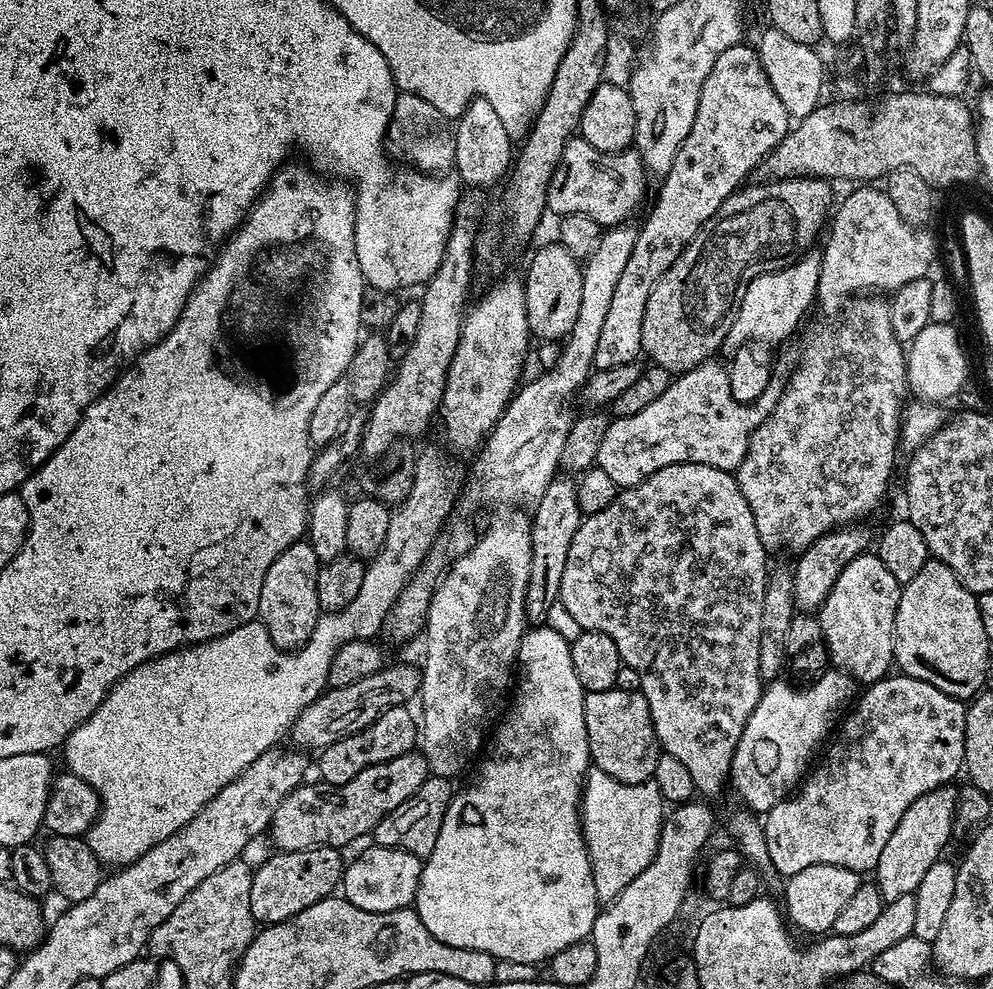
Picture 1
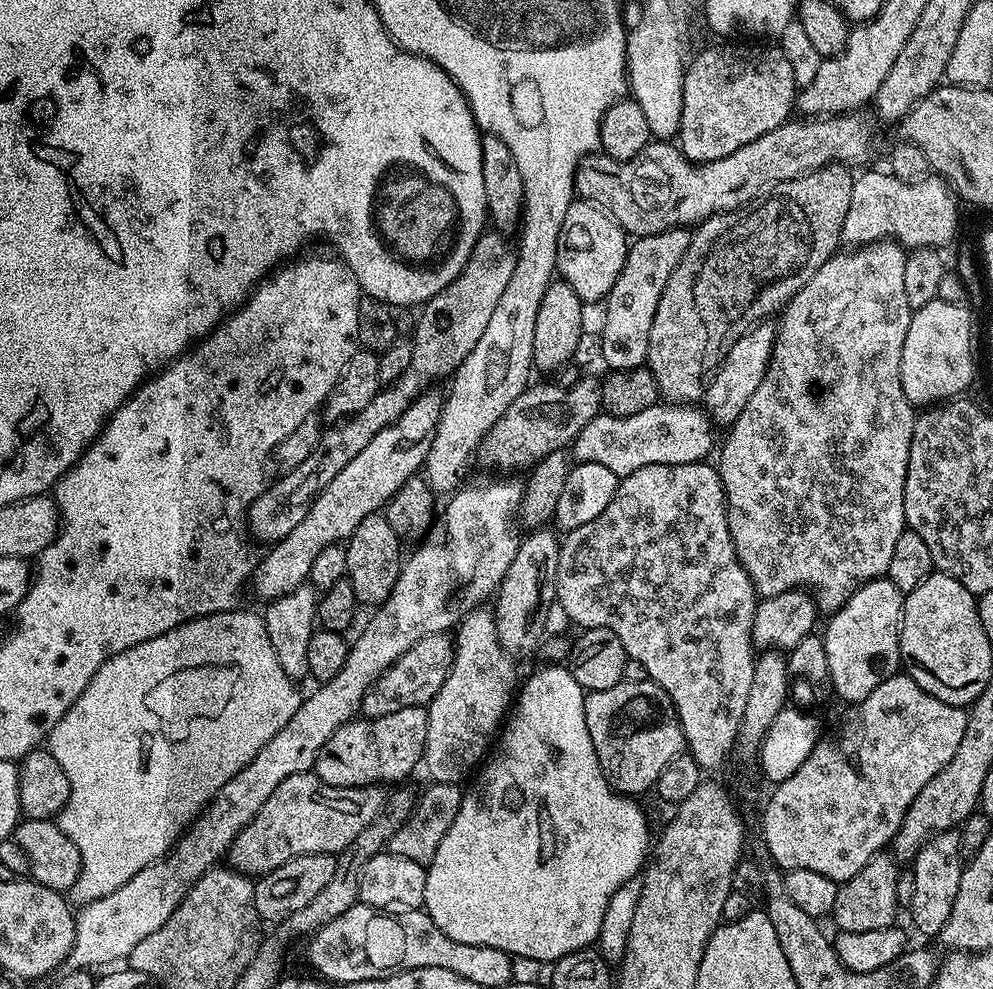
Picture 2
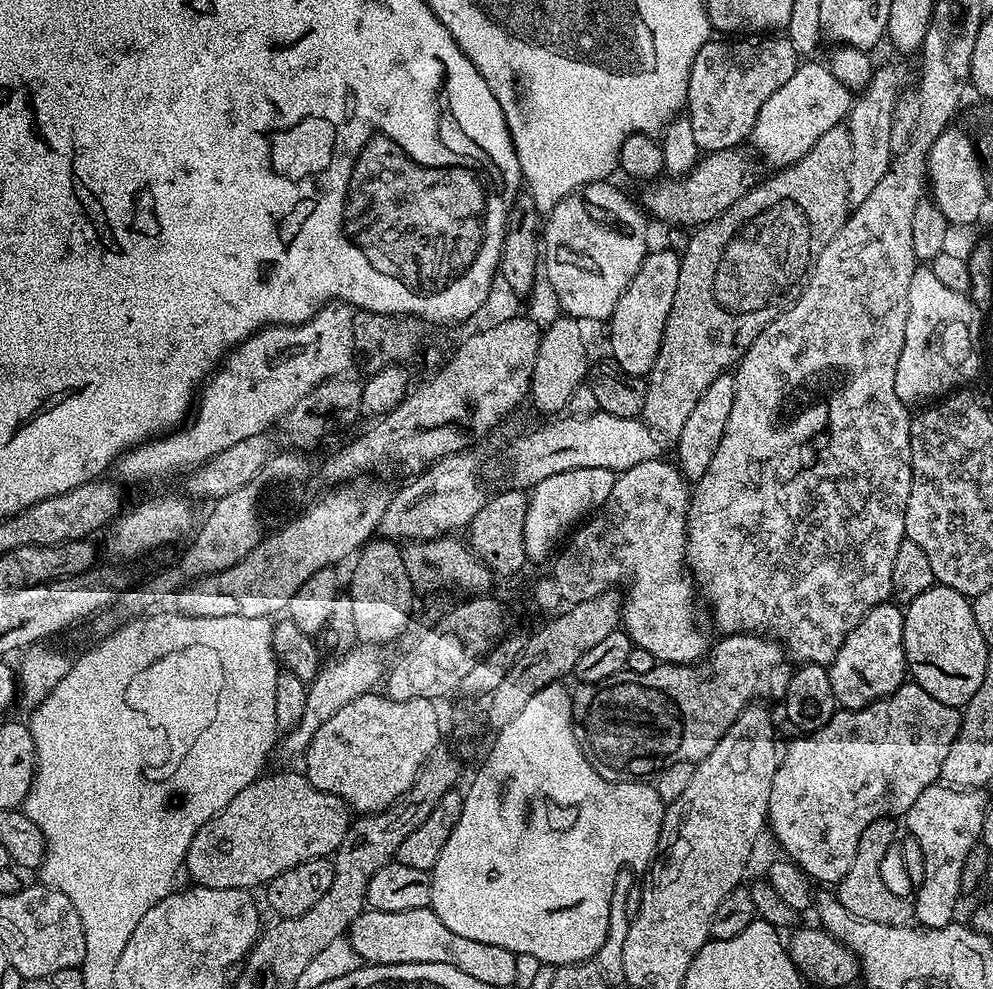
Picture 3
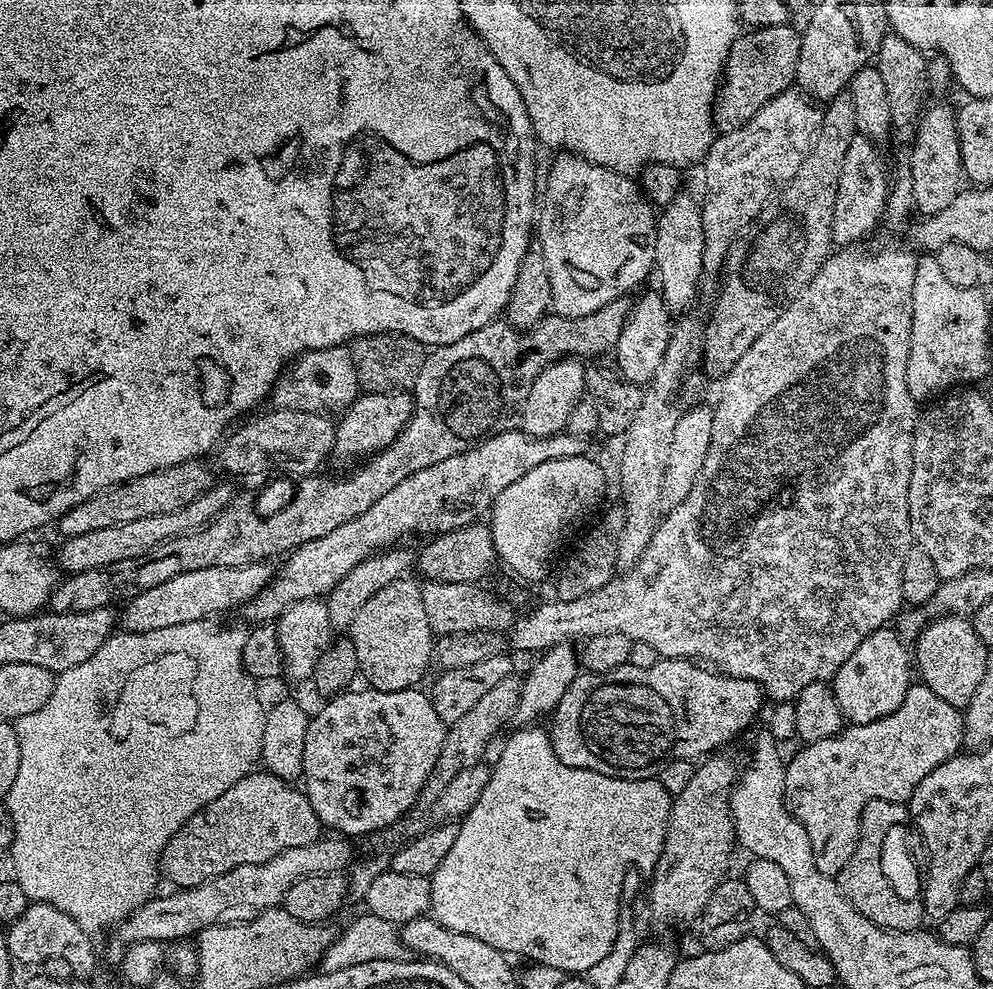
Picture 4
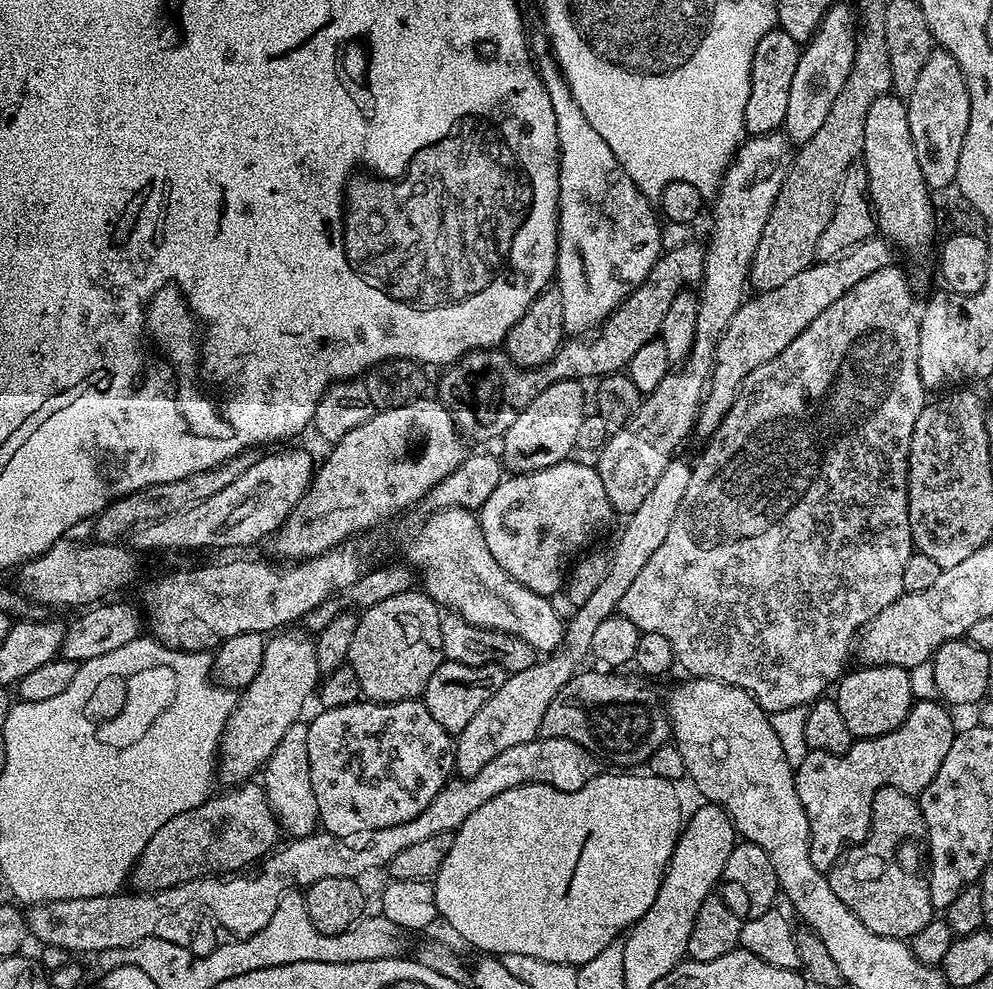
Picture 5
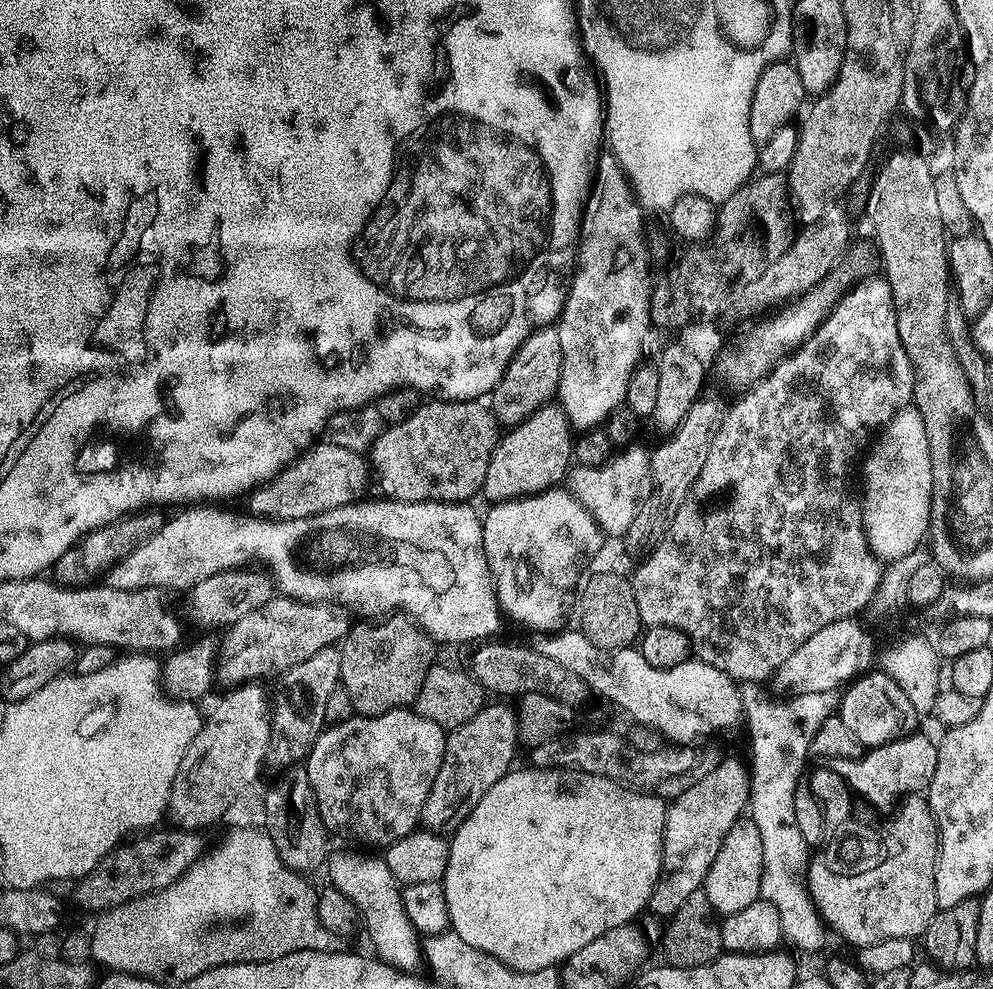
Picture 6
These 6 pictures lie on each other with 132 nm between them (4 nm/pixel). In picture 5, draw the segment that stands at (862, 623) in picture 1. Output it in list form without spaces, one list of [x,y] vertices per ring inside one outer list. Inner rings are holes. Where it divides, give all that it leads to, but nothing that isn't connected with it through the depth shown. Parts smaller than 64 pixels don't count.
[[[889,664],[856,666],[853,672],[848,670],[841,675],[834,688],[834,699],[853,738],[868,740],[871,736],[890,734],[890,730],[902,726],[906,714],[912,709],[912,677],[909,669]]]

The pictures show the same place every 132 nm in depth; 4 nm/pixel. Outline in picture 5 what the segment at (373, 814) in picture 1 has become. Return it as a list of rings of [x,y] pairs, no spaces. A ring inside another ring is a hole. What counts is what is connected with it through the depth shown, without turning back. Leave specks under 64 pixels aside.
[[[245,782],[229,787],[221,796],[216,795],[209,795],[207,800],[194,806],[194,810],[174,814],[170,822],[165,822],[163,826],[158,826],[158,830],[154,830],[154,838],[146,842],[146,850],[142,850],[142,854],[136,859],[136,865],[132,867],[130,884],[135,891],[161,892],[203,876],[236,874],[252,866],[252,863],[255,865],[263,861],[277,847],[276,839],[281,839],[282,833],[259,783]]]

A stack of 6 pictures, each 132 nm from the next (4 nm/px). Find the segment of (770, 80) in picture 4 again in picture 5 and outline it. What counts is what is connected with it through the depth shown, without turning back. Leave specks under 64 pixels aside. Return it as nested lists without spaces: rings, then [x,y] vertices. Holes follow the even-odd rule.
[[[779,26],[767,32],[758,42],[752,59],[750,98],[746,102],[744,115],[744,130],[749,137],[764,136],[768,132],[783,129],[786,106],[790,99],[790,81],[794,79],[794,70],[798,70],[801,51],[802,45]]]

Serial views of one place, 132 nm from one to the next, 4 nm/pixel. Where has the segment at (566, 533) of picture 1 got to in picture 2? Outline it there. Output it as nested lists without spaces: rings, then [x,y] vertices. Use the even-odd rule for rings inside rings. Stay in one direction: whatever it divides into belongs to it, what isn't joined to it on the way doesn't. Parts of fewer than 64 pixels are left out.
[[[545,526],[531,529],[521,539],[518,554],[514,554],[514,562],[510,562],[510,570],[506,570],[495,597],[494,615],[498,642],[502,642],[508,655],[513,658],[528,656],[536,647],[537,651],[545,639],[546,610],[550,610],[556,600],[561,537],[555,534],[557,535],[551,527]]]

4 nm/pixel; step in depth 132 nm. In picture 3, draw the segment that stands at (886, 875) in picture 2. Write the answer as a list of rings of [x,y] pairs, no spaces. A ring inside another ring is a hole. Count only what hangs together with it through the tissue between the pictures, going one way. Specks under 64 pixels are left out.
[[[892,818],[875,820],[862,830],[862,838],[858,838],[858,850],[854,850],[854,862],[850,862],[850,870],[841,878],[834,895],[860,920],[878,922],[890,926],[905,927],[913,919],[914,904],[911,899],[899,896],[890,885],[884,881],[884,859],[896,840],[897,821]]]

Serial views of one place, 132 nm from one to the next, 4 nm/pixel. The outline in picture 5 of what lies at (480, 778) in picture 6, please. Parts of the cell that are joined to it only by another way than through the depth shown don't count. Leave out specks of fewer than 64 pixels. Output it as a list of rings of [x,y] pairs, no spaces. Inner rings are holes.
[[[673,458],[668,463],[658,478],[658,486],[654,486],[654,490],[646,494],[642,506],[638,506],[638,510],[627,517],[628,525],[621,530],[620,537],[608,556],[606,578],[602,578],[602,582],[598,582],[598,587],[594,589],[594,594],[590,594],[590,598],[586,598],[586,602],[582,602],[582,606],[571,613],[572,621],[567,621],[562,647],[537,659],[534,666],[511,673],[504,685],[488,699],[486,706],[482,706],[482,710],[478,710],[478,714],[474,714],[470,723],[455,737],[454,768],[461,777],[478,774],[486,762],[498,758],[498,754],[502,754],[502,750],[507,750],[509,746],[518,746],[518,742],[530,742],[540,736],[542,714],[546,714],[546,706],[554,702],[558,690],[562,690],[564,684],[572,682],[578,671],[576,660],[591,653],[594,630],[598,630],[600,623],[606,622],[606,618],[610,618],[619,609],[622,594],[626,594],[626,589],[634,583],[634,578],[638,578],[642,566],[650,562],[650,554],[662,546],[666,533],[670,531],[670,522],[674,522],[674,514],[678,514],[686,486],[690,486],[691,473],[692,464],[689,461]]]

